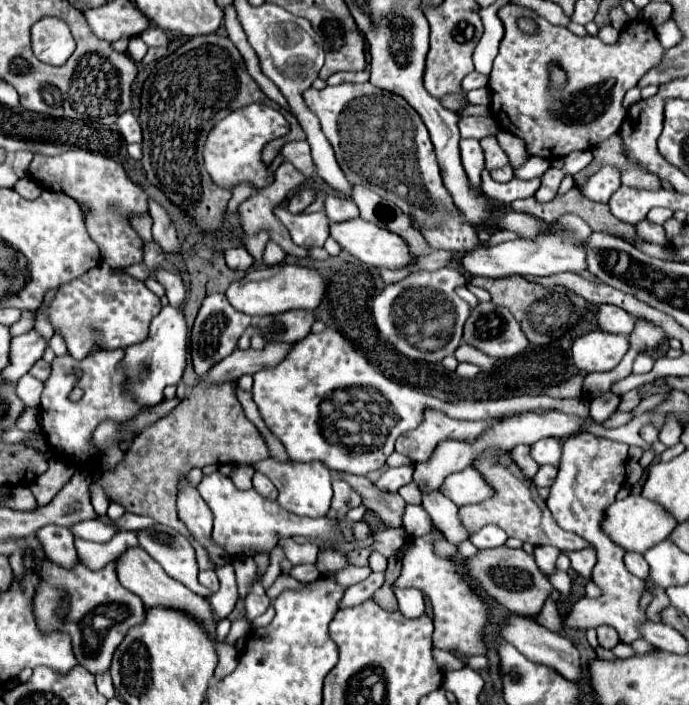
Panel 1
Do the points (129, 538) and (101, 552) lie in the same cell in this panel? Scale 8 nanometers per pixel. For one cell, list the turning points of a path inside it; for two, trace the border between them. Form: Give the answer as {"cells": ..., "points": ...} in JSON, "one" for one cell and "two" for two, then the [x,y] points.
{"cells":"one","points":[[123,536]]}

